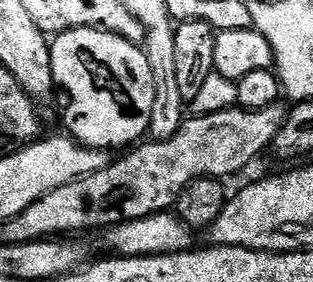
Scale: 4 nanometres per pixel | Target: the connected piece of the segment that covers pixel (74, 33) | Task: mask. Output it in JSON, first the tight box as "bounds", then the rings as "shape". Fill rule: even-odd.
{"bounds":[49,26,155,152],"shape":[[[88,26],[56,35],[49,51],[54,83],[60,89],[62,86],[69,97],[69,107],[65,110],[65,126],[70,131],[66,131],[76,141],[83,146],[90,146],[93,150],[114,152],[120,146],[132,147],[148,135],[151,110],[155,103],[155,82],[152,80],[148,58],[138,43],[129,42],[111,30],[94,30]]]}

